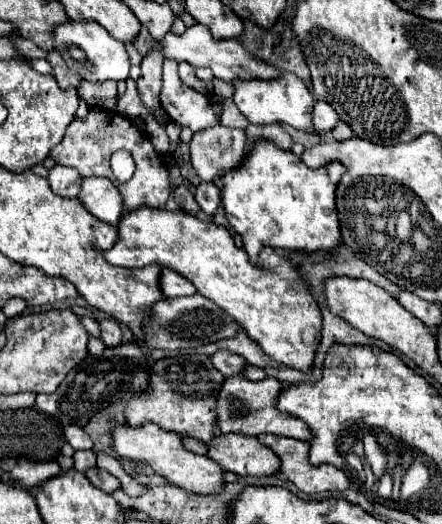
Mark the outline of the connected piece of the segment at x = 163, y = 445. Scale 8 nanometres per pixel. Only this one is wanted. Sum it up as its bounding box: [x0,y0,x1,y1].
[112,422,224,494]

